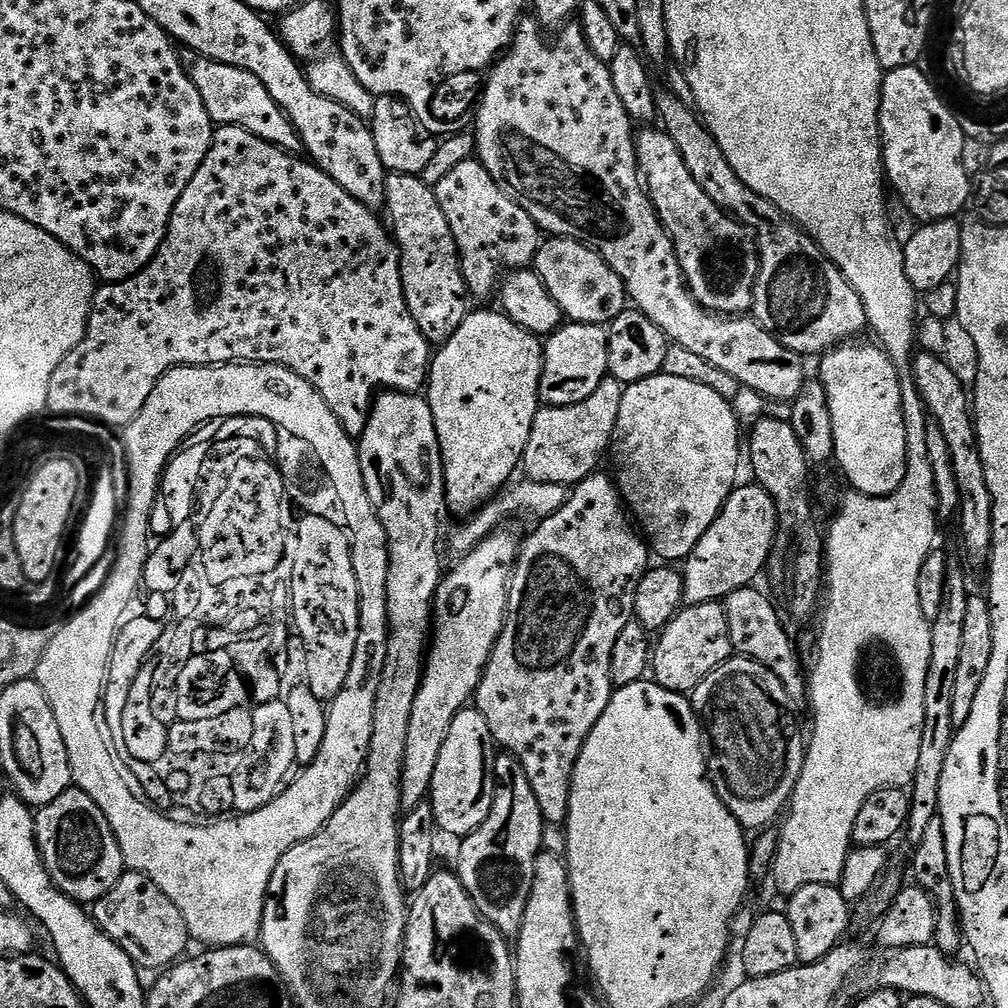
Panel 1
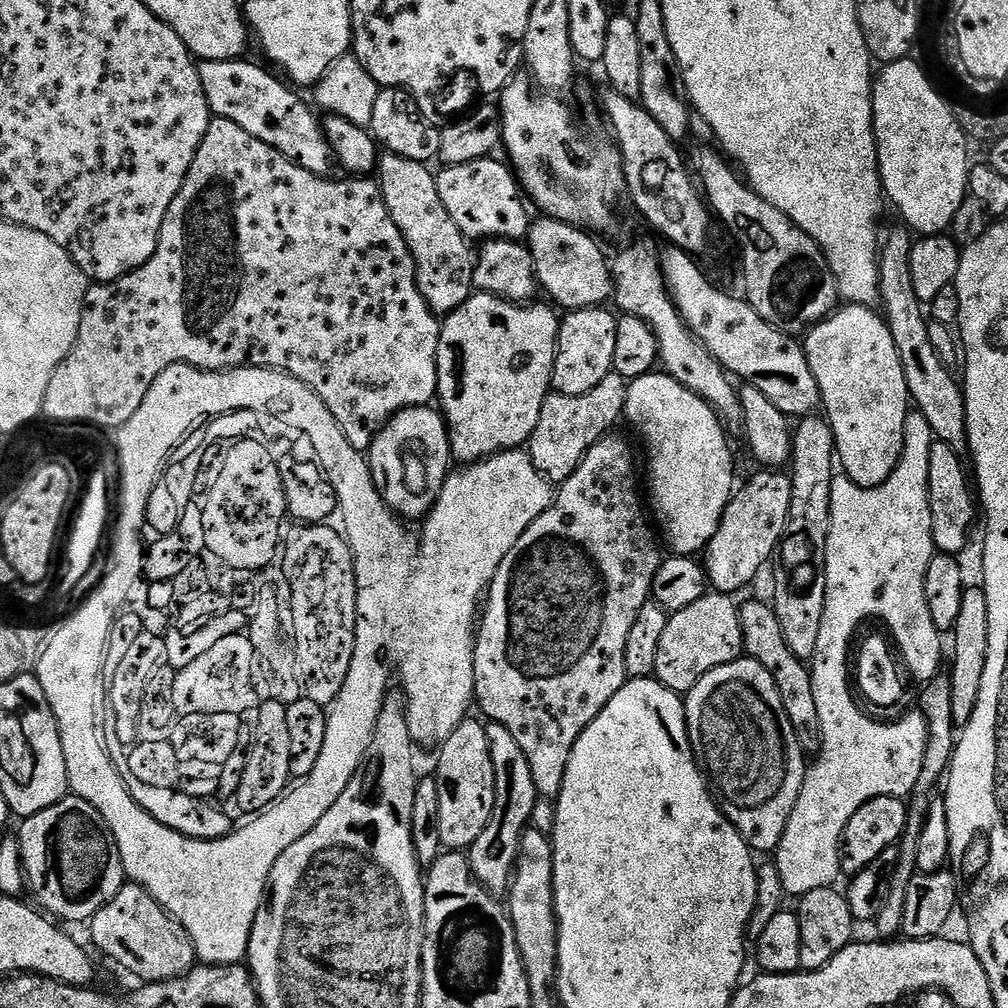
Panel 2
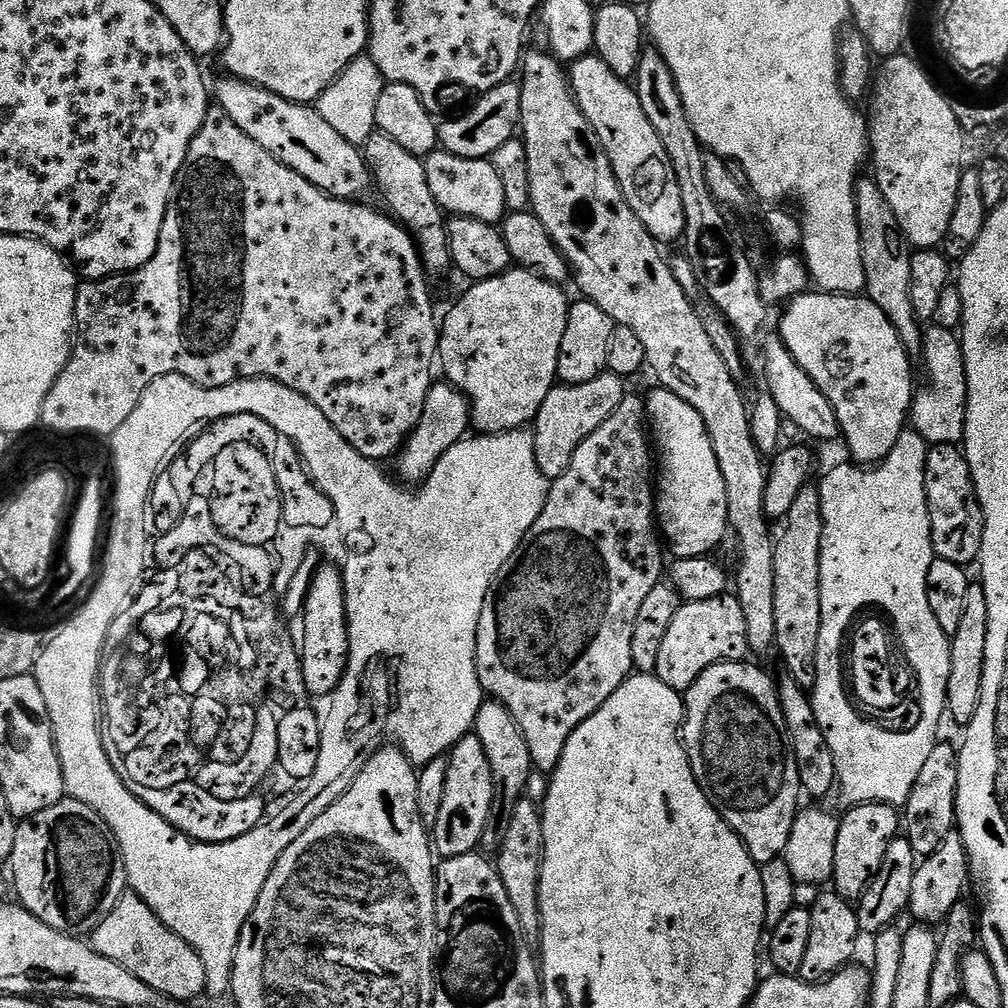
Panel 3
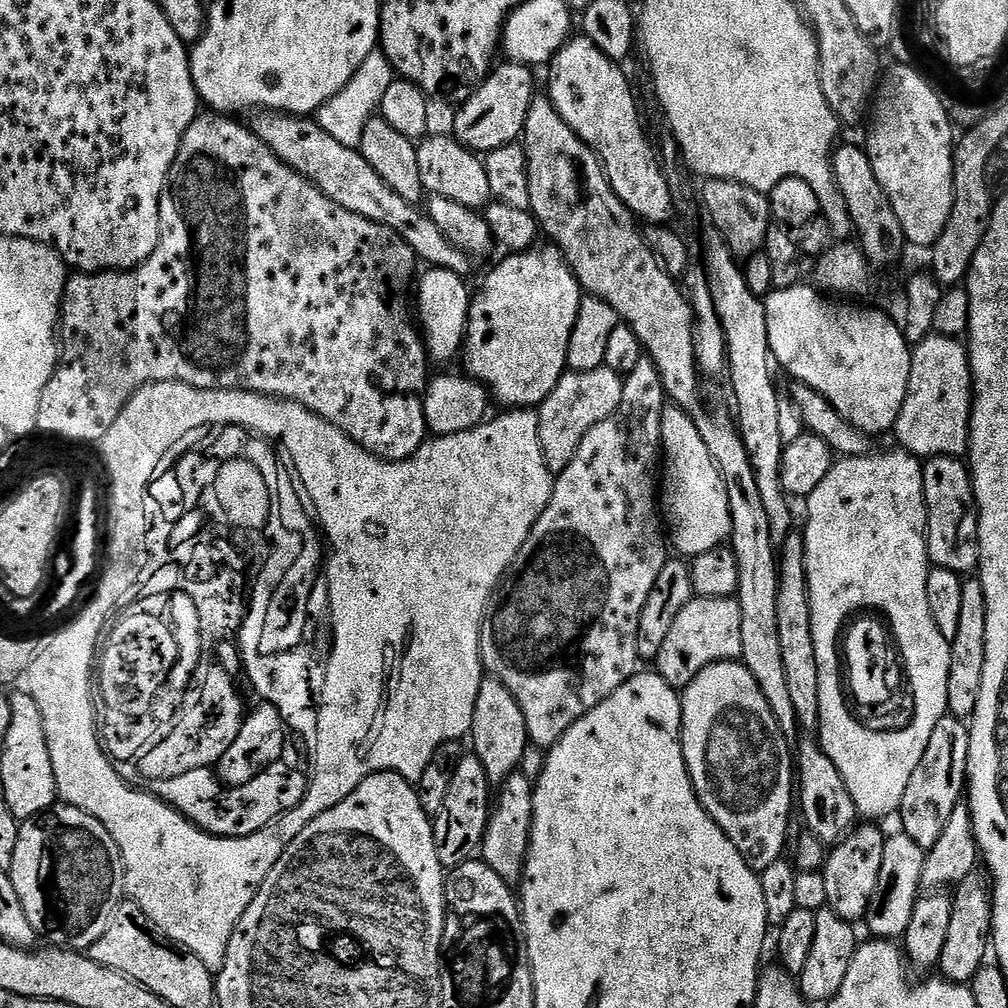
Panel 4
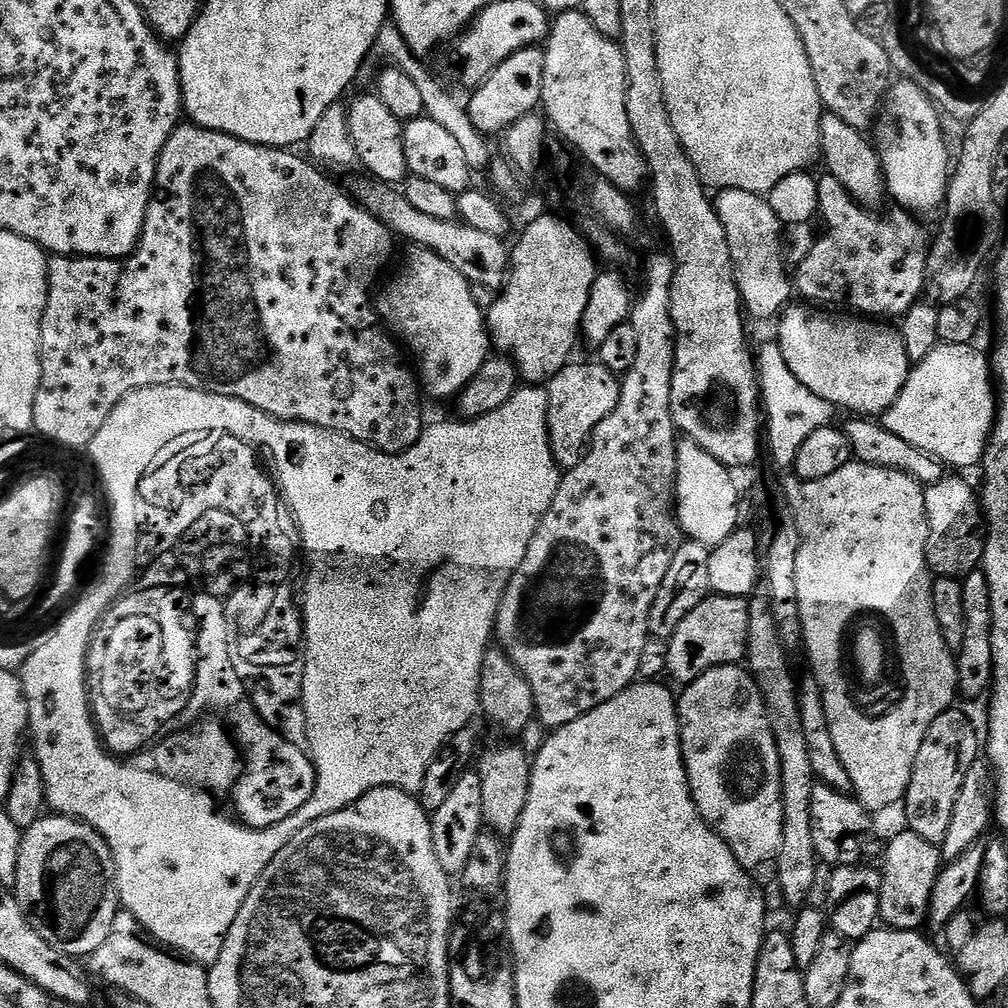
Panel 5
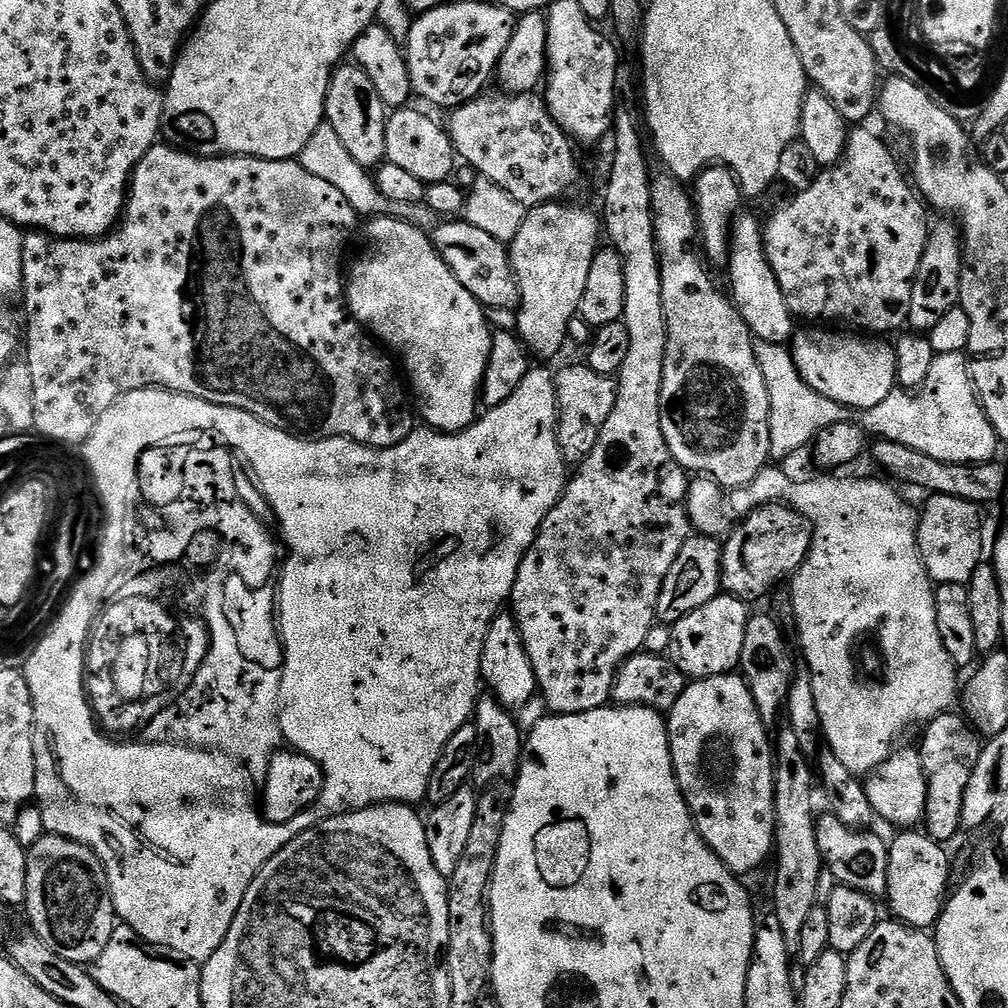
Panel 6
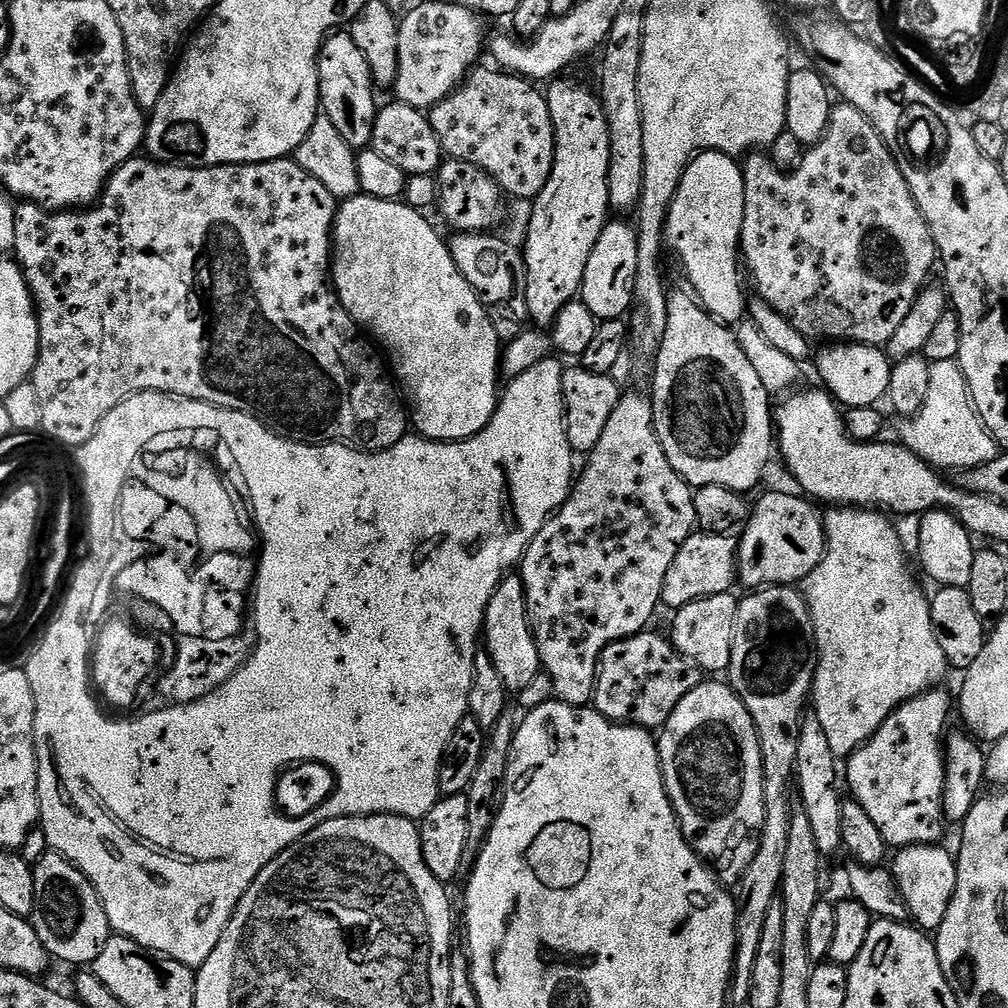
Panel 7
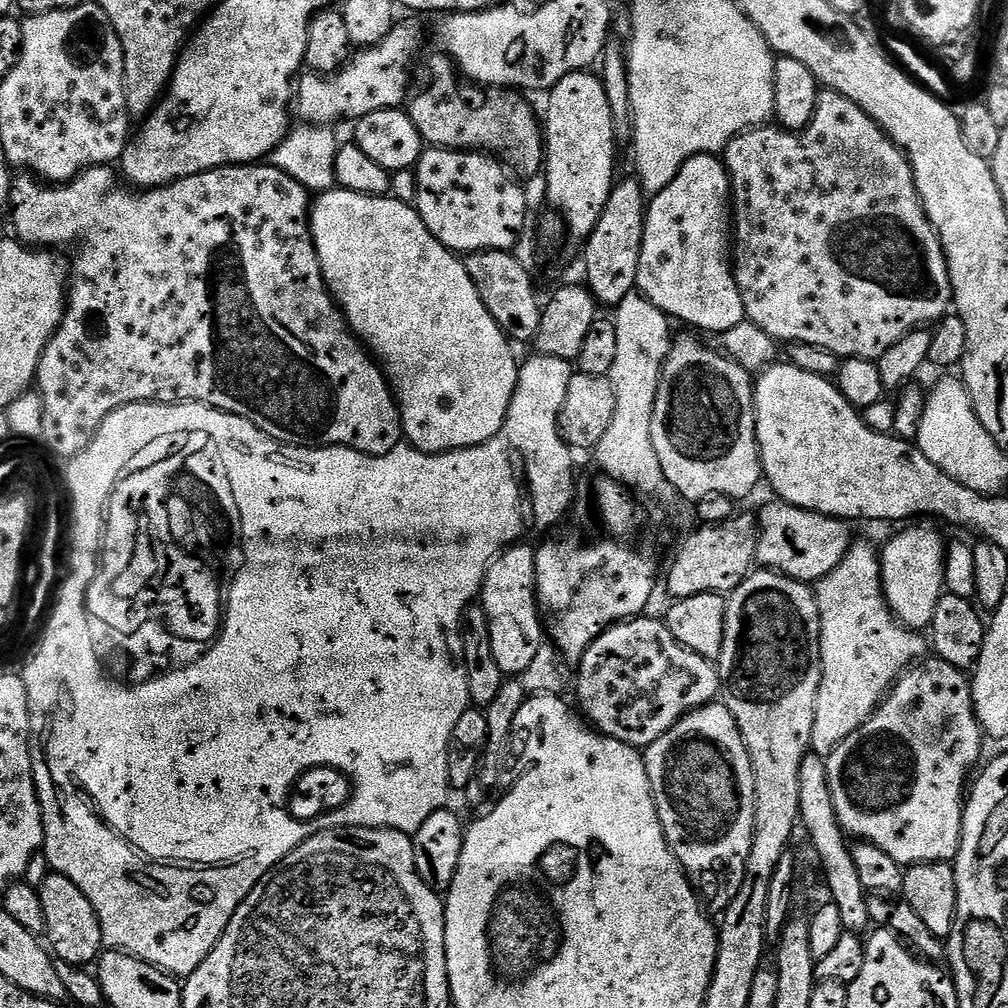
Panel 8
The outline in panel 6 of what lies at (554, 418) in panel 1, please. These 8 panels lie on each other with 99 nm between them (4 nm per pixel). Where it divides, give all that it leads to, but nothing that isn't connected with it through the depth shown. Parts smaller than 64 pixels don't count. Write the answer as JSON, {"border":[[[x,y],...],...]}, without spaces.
{"border":[[[584,362],[557,371],[555,378],[556,441],[565,465],[578,466],[588,457],[590,450],[594,450],[598,434],[602,434],[602,426],[606,426],[606,418],[610,418],[610,410],[614,410],[616,382],[613,377],[594,374],[594,370],[590,370]]]}

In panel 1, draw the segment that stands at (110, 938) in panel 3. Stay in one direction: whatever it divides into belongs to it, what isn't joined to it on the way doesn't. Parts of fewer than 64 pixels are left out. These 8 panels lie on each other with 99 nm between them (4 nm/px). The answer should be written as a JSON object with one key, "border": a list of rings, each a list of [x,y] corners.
{"border":[[[125,871],[114,890],[91,905],[90,915],[111,940],[118,942],[122,950],[130,954],[140,970],[167,969],[187,953],[184,951],[190,945],[190,933],[186,918],[182,918],[182,910],[178,910],[178,906],[174,906],[174,902],[166,898],[166,894],[162,894],[162,890],[158,890],[158,886],[154,886],[154,882],[150,882],[150,878],[141,872]]]}

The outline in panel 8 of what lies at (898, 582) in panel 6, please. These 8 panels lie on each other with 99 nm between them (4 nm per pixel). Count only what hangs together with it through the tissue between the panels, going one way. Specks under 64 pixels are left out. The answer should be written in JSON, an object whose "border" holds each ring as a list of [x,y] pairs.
{"border":[[[853,543],[849,548],[846,558],[842,558],[842,562],[838,562],[838,566],[834,566],[834,570],[830,570],[830,574],[826,574],[821,580],[815,581],[814,591],[816,601],[818,602],[818,614],[820,615],[820,665],[822,666],[822,682],[818,690],[818,706],[814,714],[814,734],[812,735],[811,751],[817,756],[827,757],[842,743],[850,734],[854,734],[854,730],[862,727],[868,719],[872,717],[876,707],[882,703],[885,696],[888,695],[893,684],[913,667],[917,662],[925,659],[924,644],[926,648],[926,640],[924,640],[919,631],[911,628],[905,628],[903,624],[897,620],[892,613],[892,609],[888,607],[888,599],[884,596],[884,583],[880,577],[880,557],[877,549],[872,549],[868,544]]]}

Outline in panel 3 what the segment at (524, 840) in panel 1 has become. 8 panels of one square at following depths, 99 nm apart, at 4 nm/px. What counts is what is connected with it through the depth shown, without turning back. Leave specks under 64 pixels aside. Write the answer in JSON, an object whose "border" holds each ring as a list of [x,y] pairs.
{"border":[[[491,698],[485,699],[478,710],[474,734],[478,742],[482,742],[486,750],[486,759],[490,761],[490,774],[494,774],[492,809],[490,818],[486,822],[486,830],[480,839],[480,848],[496,850],[499,849],[506,834],[506,826],[510,826],[510,814],[514,806],[524,795],[526,778],[530,778],[534,770],[530,758],[530,746],[526,746],[526,738],[522,738],[522,730],[518,730],[518,722],[514,722],[510,710],[506,710],[506,706],[499,700]]]}

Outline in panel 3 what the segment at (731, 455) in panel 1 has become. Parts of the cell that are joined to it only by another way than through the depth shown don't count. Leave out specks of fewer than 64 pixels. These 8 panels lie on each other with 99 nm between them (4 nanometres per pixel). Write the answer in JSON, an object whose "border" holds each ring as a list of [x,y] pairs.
{"border":[[[659,386],[653,389],[646,396],[646,420],[655,447],[656,444],[660,447],[658,479],[654,484],[654,516],[659,531],[666,537],[667,551],[675,559],[708,556],[715,553],[712,551],[730,532],[726,482],[722,482],[722,470],[718,470],[718,458],[714,458],[714,446],[702,422],[702,414],[698,414],[690,402],[682,402],[678,394]]]}

